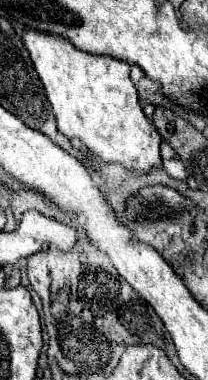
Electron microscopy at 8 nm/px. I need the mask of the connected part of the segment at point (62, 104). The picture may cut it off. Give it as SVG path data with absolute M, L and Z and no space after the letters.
M26 30L22 42L46 90L58 132L68 140L78 138L104 164L120 164L140 174L162 168L162 136L142 112L138 92L130 80L130 64L112 56L80 52L68 40L46 32Z

